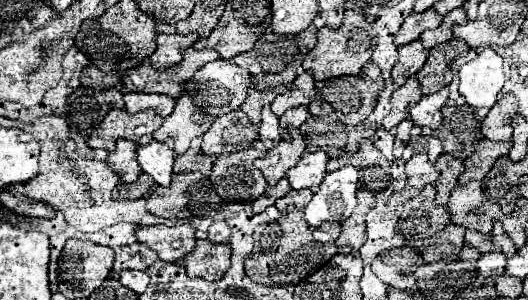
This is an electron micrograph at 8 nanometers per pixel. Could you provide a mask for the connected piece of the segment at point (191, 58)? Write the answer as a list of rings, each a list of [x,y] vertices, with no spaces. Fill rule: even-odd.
[[[188,47],[184,59],[176,63],[176,67],[168,67],[164,71],[150,67],[150,63],[140,63],[140,67],[132,67],[130,75],[124,75],[118,83],[120,91],[142,91],[142,93],[164,93],[172,99],[178,99],[182,93],[180,83],[192,77],[196,69],[206,65],[208,61],[218,59],[220,55],[210,49],[196,51]]]

